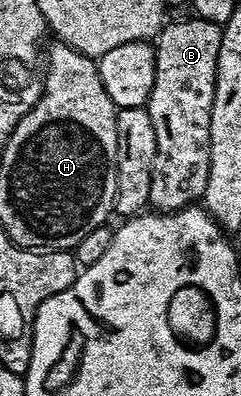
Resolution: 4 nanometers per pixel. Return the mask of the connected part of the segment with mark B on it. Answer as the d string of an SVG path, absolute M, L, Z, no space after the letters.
M198 17L190 18L191 19L179 19L176 23L168 22L166 26L160 30L153 43L155 48L155 80L153 81L153 93L147 99L146 108L149 117L153 117L153 133L157 133L157 153L153 157L153 169L151 170L151 180L149 181L149 204L159 213L179 211L182 207L190 207L198 204L205 193L205 185L209 185L209 121L211 120L213 93L215 92L217 53L221 49L223 28L220 24L209 21L208 19L201 19Z

